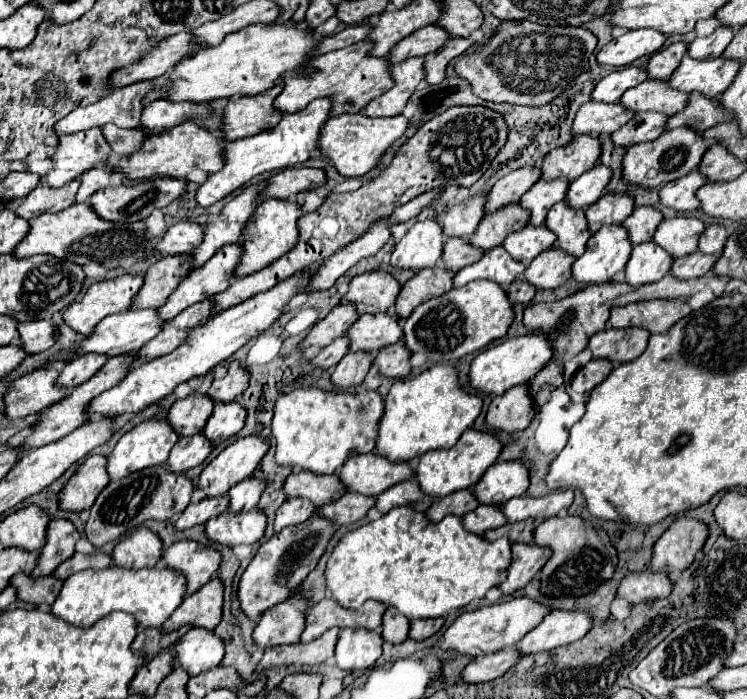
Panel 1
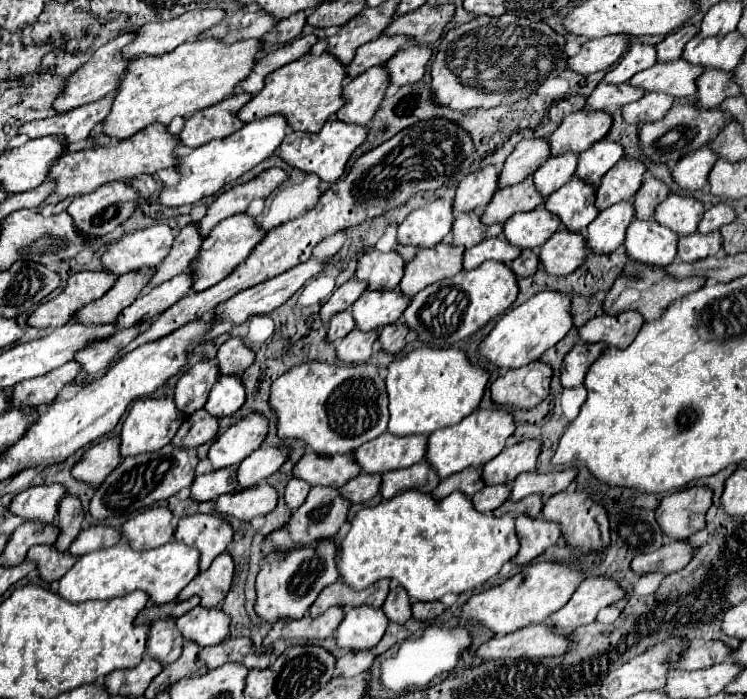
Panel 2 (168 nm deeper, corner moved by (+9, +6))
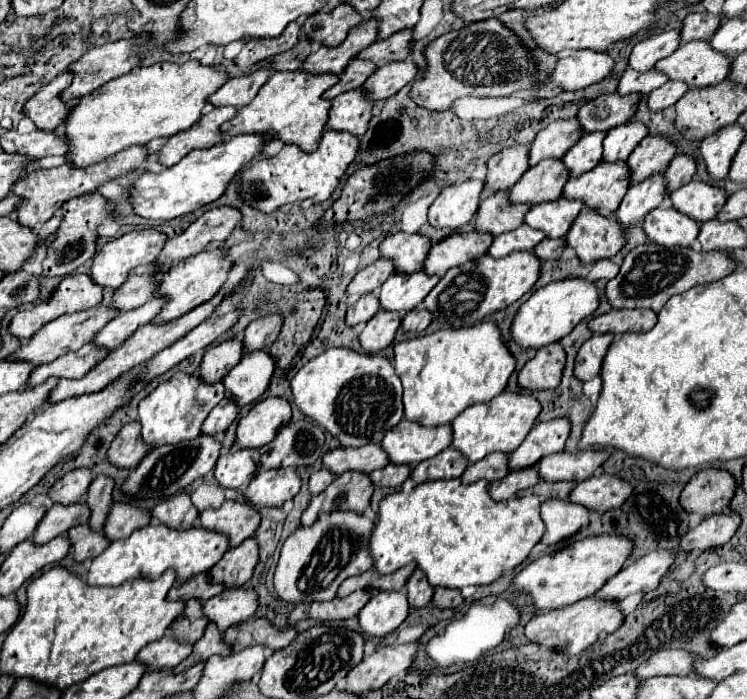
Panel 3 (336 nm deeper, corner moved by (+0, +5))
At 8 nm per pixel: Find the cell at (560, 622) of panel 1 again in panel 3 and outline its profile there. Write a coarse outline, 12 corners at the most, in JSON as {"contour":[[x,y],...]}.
{"contour":[[670,551],[630,561],[594,597],[622,601],[658,587]]}

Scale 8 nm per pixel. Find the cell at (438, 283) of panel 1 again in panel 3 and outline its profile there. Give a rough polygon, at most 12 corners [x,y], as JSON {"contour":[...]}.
{"contour":[[454,233],[430,247],[426,275],[486,255],[492,235]]}

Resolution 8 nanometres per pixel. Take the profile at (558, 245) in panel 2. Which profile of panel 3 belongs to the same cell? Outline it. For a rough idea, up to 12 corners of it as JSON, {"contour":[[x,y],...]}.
{"contour":[[580,211],[564,239],[582,263],[610,259],[626,241],[614,219]]}

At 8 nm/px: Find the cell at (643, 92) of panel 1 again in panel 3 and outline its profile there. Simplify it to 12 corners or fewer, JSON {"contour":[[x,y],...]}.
{"contour":[[690,41],[654,69],[698,89],[724,81],[730,57]]}

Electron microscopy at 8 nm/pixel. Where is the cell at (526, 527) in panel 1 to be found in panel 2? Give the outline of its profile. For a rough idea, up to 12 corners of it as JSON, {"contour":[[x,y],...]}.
{"contour":[[541,494],[525,496],[517,502],[505,500],[495,514],[517,510],[519,514],[539,516]]}

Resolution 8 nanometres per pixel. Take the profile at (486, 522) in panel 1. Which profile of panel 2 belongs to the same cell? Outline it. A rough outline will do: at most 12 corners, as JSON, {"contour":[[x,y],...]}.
{"contour":[[485,486],[473,496],[481,512],[499,508],[511,486]]}

